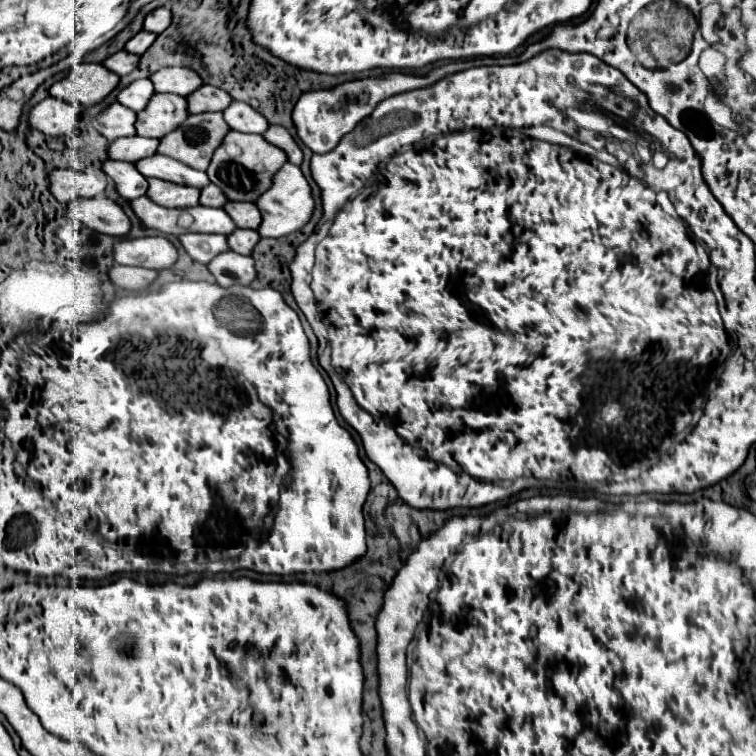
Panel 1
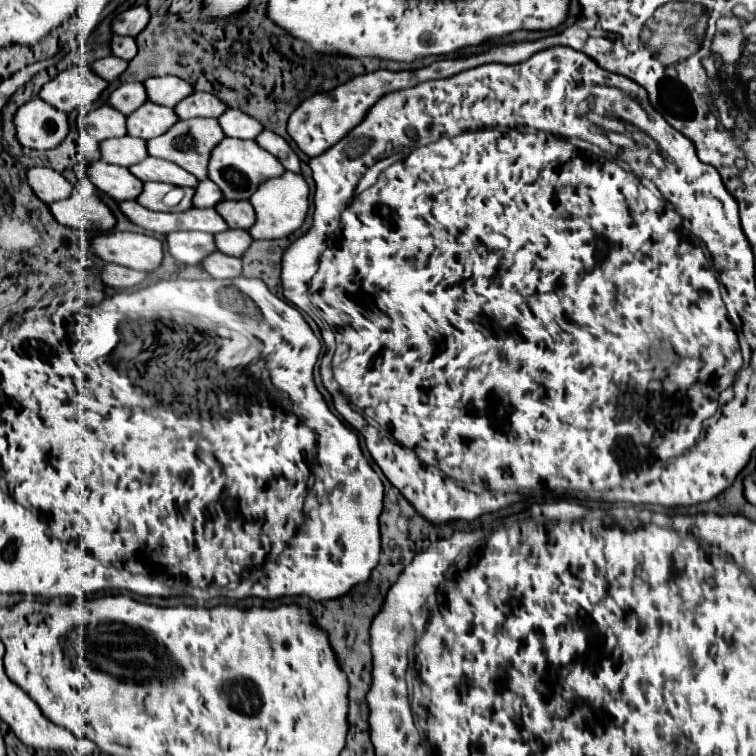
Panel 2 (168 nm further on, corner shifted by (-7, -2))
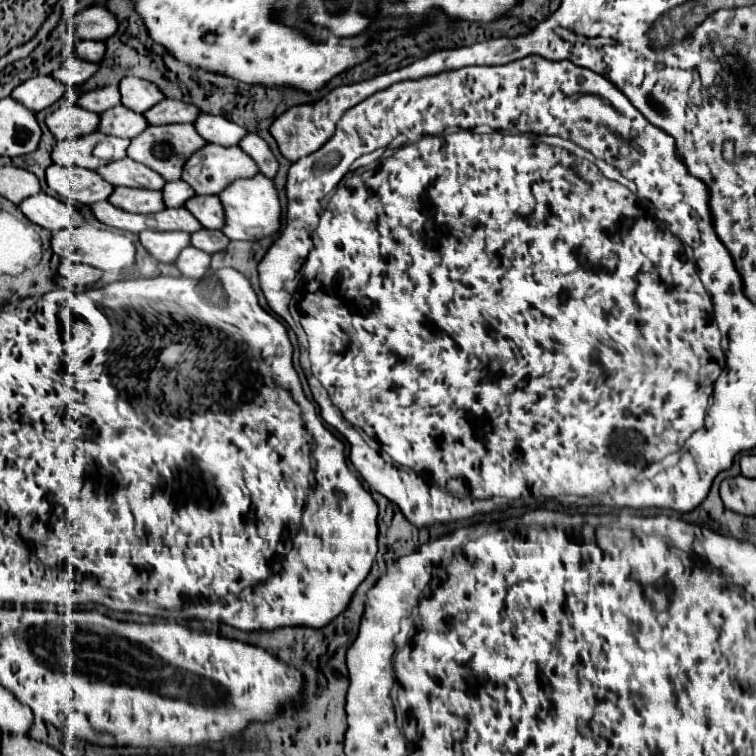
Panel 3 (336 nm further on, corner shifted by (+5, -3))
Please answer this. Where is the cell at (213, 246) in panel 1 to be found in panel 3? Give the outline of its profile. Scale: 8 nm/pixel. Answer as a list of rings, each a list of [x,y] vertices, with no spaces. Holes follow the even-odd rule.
[[[144,230],[144,232],[140,232],[140,242],[156,260],[172,264],[172,262],[176,262],[180,250],[190,246],[190,234]]]

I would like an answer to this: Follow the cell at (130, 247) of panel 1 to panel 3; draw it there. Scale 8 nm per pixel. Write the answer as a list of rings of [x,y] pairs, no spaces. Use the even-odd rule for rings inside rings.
[[[88,224],[80,228],[66,228],[66,230],[56,232],[52,238],[52,250],[62,258],[68,258],[72,262],[82,262],[82,264],[88,264],[106,272],[108,270],[120,272],[124,268],[130,268],[136,262],[136,246],[132,238],[124,236],[124,232],[114,232],[114,228],[98,230]]]

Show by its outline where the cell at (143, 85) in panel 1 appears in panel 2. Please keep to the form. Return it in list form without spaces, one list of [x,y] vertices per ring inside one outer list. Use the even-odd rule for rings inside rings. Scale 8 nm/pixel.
[[[124,83],[118,89],[114,89],[112,95],[108,97],[108,105],[124,115],[136,111],[140,103],[146,103],[146,93],[142,83]]]

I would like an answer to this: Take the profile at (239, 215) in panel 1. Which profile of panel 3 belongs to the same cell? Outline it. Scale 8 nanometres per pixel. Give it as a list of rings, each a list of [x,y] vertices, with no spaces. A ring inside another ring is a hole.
[[[194,196],[186,202],[186,208],[200,220],[204,228],[224,226],[224,208],[220,206],[218,196]]]

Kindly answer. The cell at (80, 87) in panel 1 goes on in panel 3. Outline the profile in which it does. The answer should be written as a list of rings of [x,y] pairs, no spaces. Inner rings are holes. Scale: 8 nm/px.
[[[36,76],[36,78],[26,80],[18,88],[14,88],[12,98],[22,102],[24,106],[28,106],[34,112],[40,112],[40,110],[52,106],[54,102],[58,102],[66,90],[68,90],[68,86],[64,86],[54,76]]]

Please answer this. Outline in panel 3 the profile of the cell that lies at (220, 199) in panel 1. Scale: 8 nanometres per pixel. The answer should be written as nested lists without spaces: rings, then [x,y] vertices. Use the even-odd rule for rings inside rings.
[[[176,180],[176,182],[168,182],[164,188],[164,202],[168,208],[180,208],[186,204],[186,198],[194,198],[196,192],[192,192],[192,188],[182,182],[182,180]]]

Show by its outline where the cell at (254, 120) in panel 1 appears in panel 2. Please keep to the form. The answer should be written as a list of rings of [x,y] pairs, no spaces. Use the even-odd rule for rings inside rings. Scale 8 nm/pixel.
[[[228,109],[224,115],[218,117],[218,125],[224,129],[226,137],[234,139],[256,139],[256,135],[260,135],[260,131],[264,129],[260,121],[248,117],[240,109]]]

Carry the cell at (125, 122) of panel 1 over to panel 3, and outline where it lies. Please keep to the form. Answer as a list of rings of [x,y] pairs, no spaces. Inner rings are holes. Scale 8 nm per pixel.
[[[64,104],[48,116],[46,124],[56,136],[56,140],[72,140],[96,132],[100,124],[100,116],[76,104]]]

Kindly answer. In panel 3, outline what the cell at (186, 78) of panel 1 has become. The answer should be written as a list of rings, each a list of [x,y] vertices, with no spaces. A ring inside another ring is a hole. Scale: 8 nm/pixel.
[[[126,76],[120,82],[120,94],[122,94],[122,104],[134,112],[146,112],[160,100],[164,100],[164,94],[160,94],[154,82],[136,76]]]

